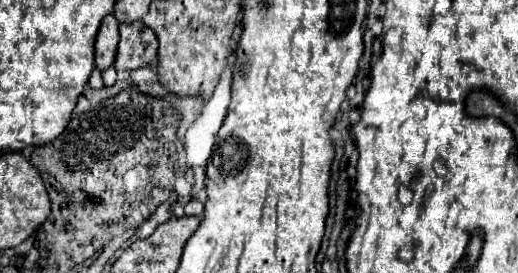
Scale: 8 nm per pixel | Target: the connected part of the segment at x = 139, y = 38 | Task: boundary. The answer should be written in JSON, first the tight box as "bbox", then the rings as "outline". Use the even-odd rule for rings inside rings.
{"bbox":[116,22,158,70],"outline":[[[132,22],[120,26],[120,44],[116,54],[116,70],[148,66],[158,56],[158,40],[152,30],[142,22]]]}

